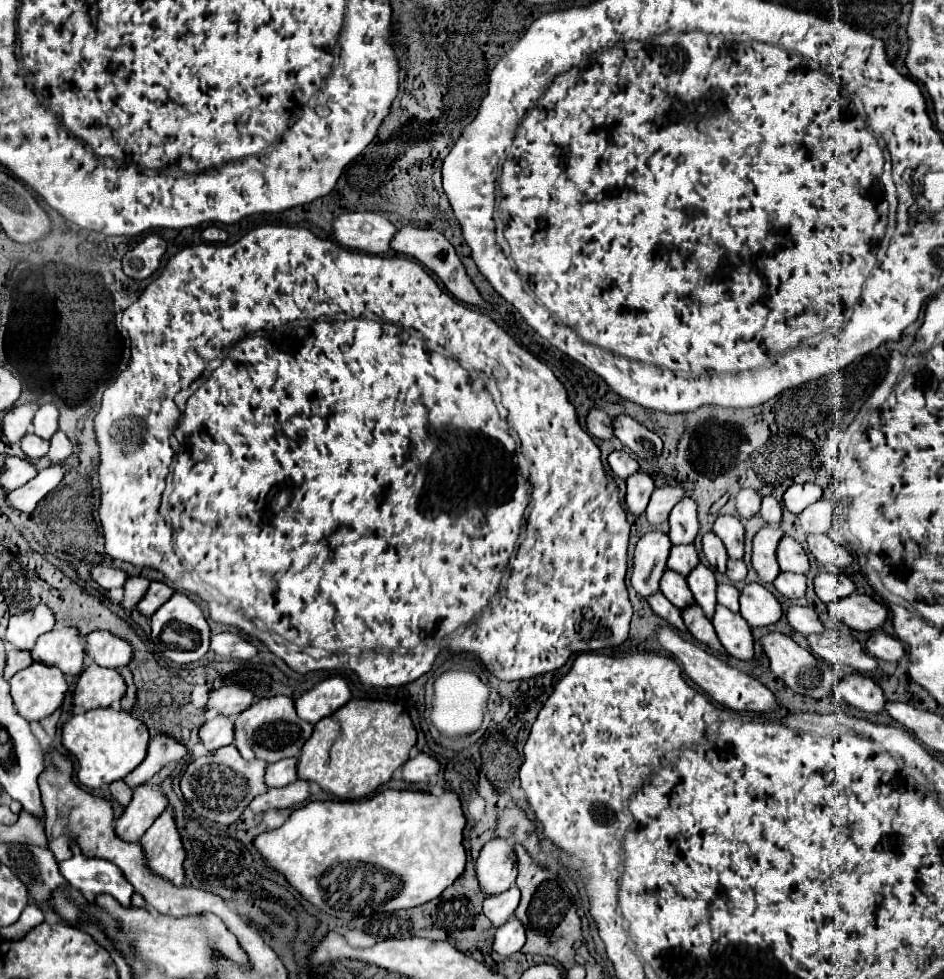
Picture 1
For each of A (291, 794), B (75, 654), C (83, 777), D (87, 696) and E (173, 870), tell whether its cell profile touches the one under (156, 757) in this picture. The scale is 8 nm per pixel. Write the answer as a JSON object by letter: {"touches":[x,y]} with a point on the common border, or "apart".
{"A":"apart","B":"apart","C":{"touches":[141,762]},"D":"apart","E":"apart"}

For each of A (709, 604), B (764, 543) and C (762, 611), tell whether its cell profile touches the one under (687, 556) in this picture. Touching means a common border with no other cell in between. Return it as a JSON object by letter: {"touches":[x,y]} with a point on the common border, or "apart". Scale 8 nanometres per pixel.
{"A":{"touches":[692,569]},"B":"apart","C":"apart"}

